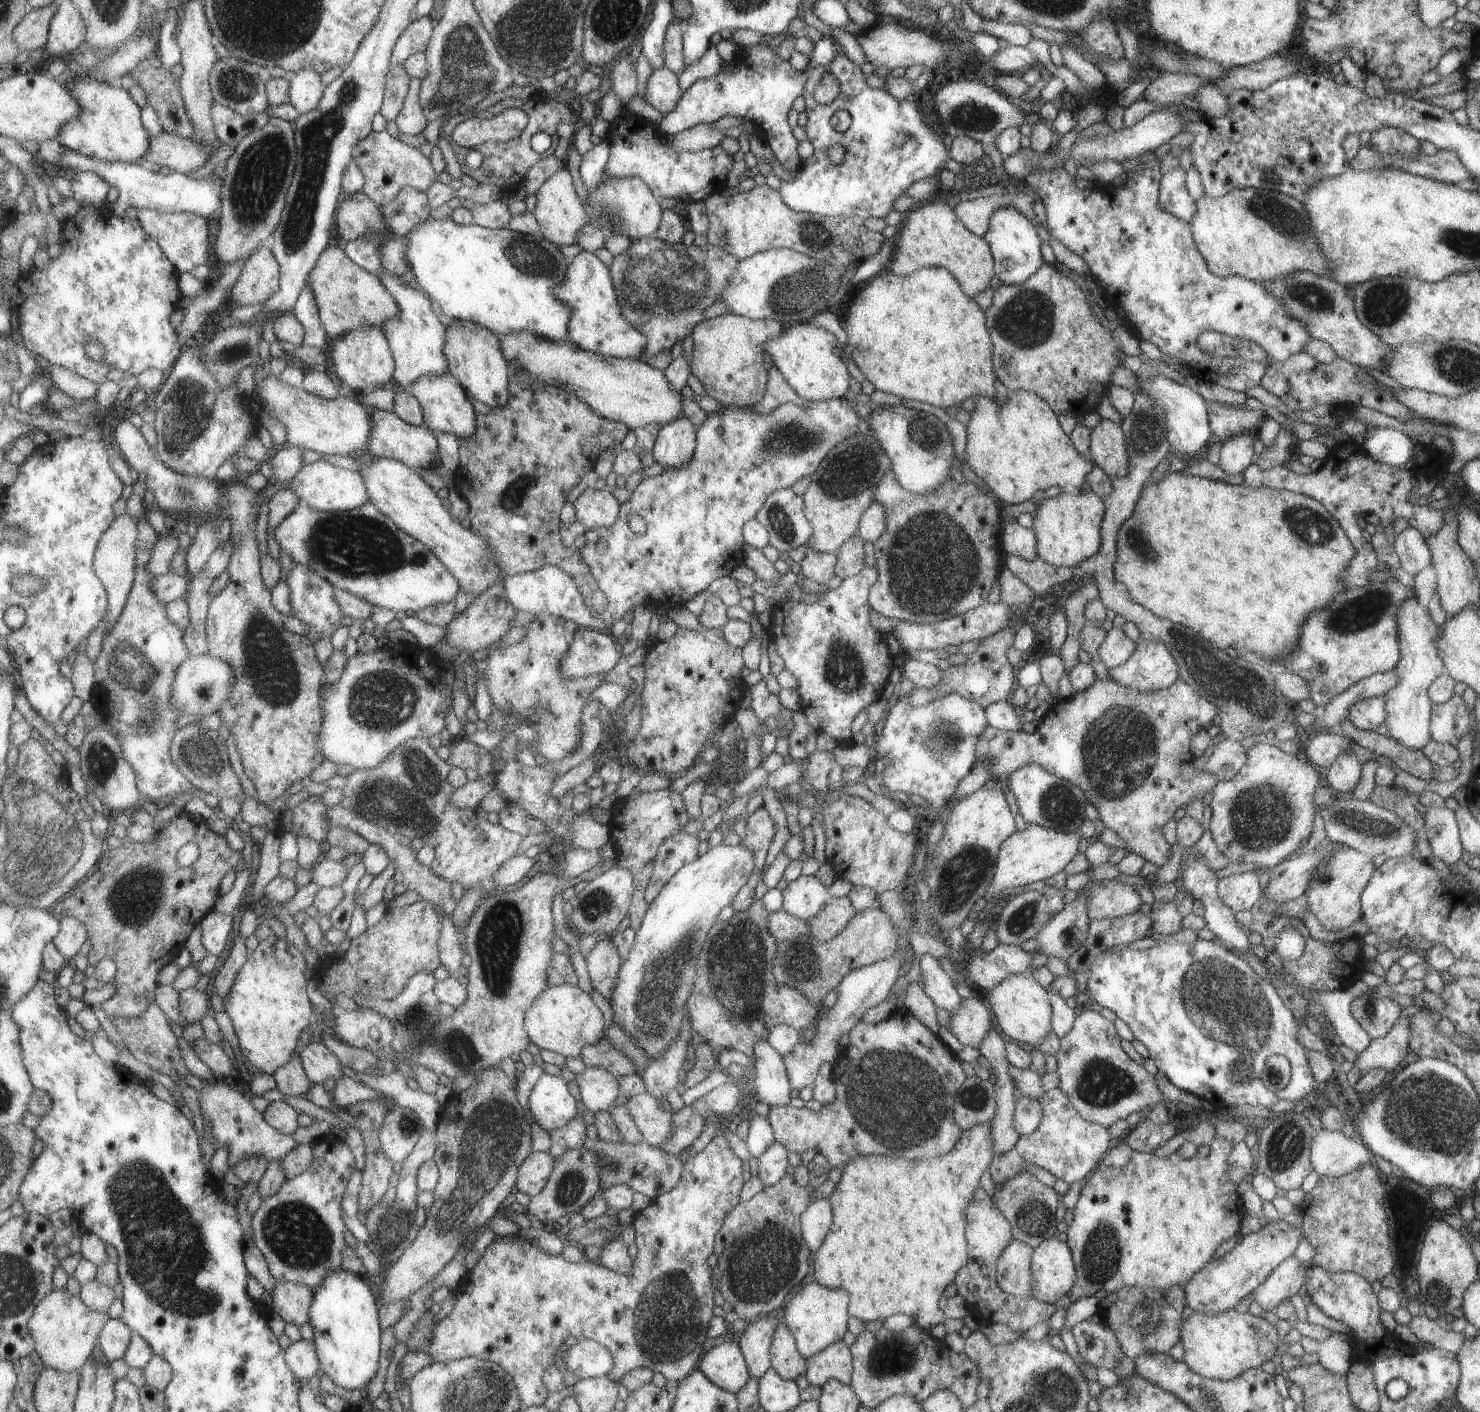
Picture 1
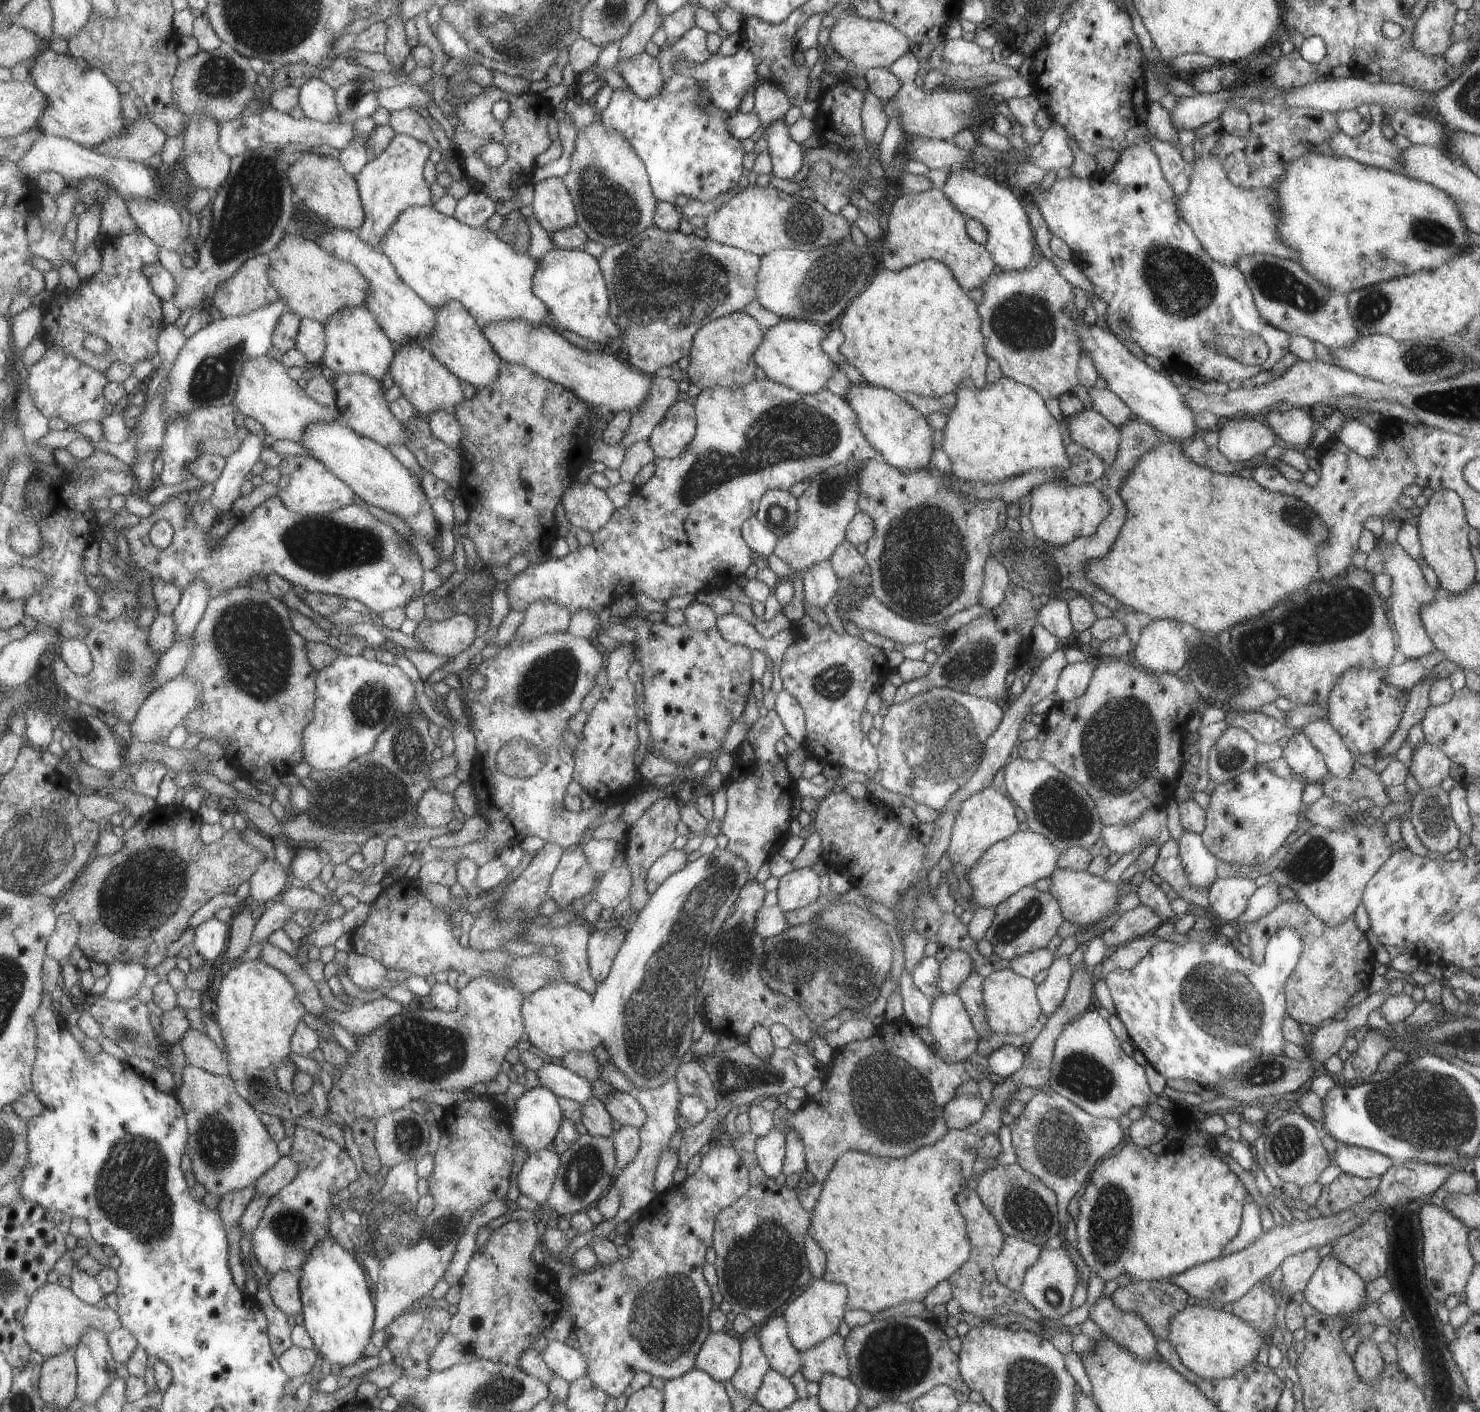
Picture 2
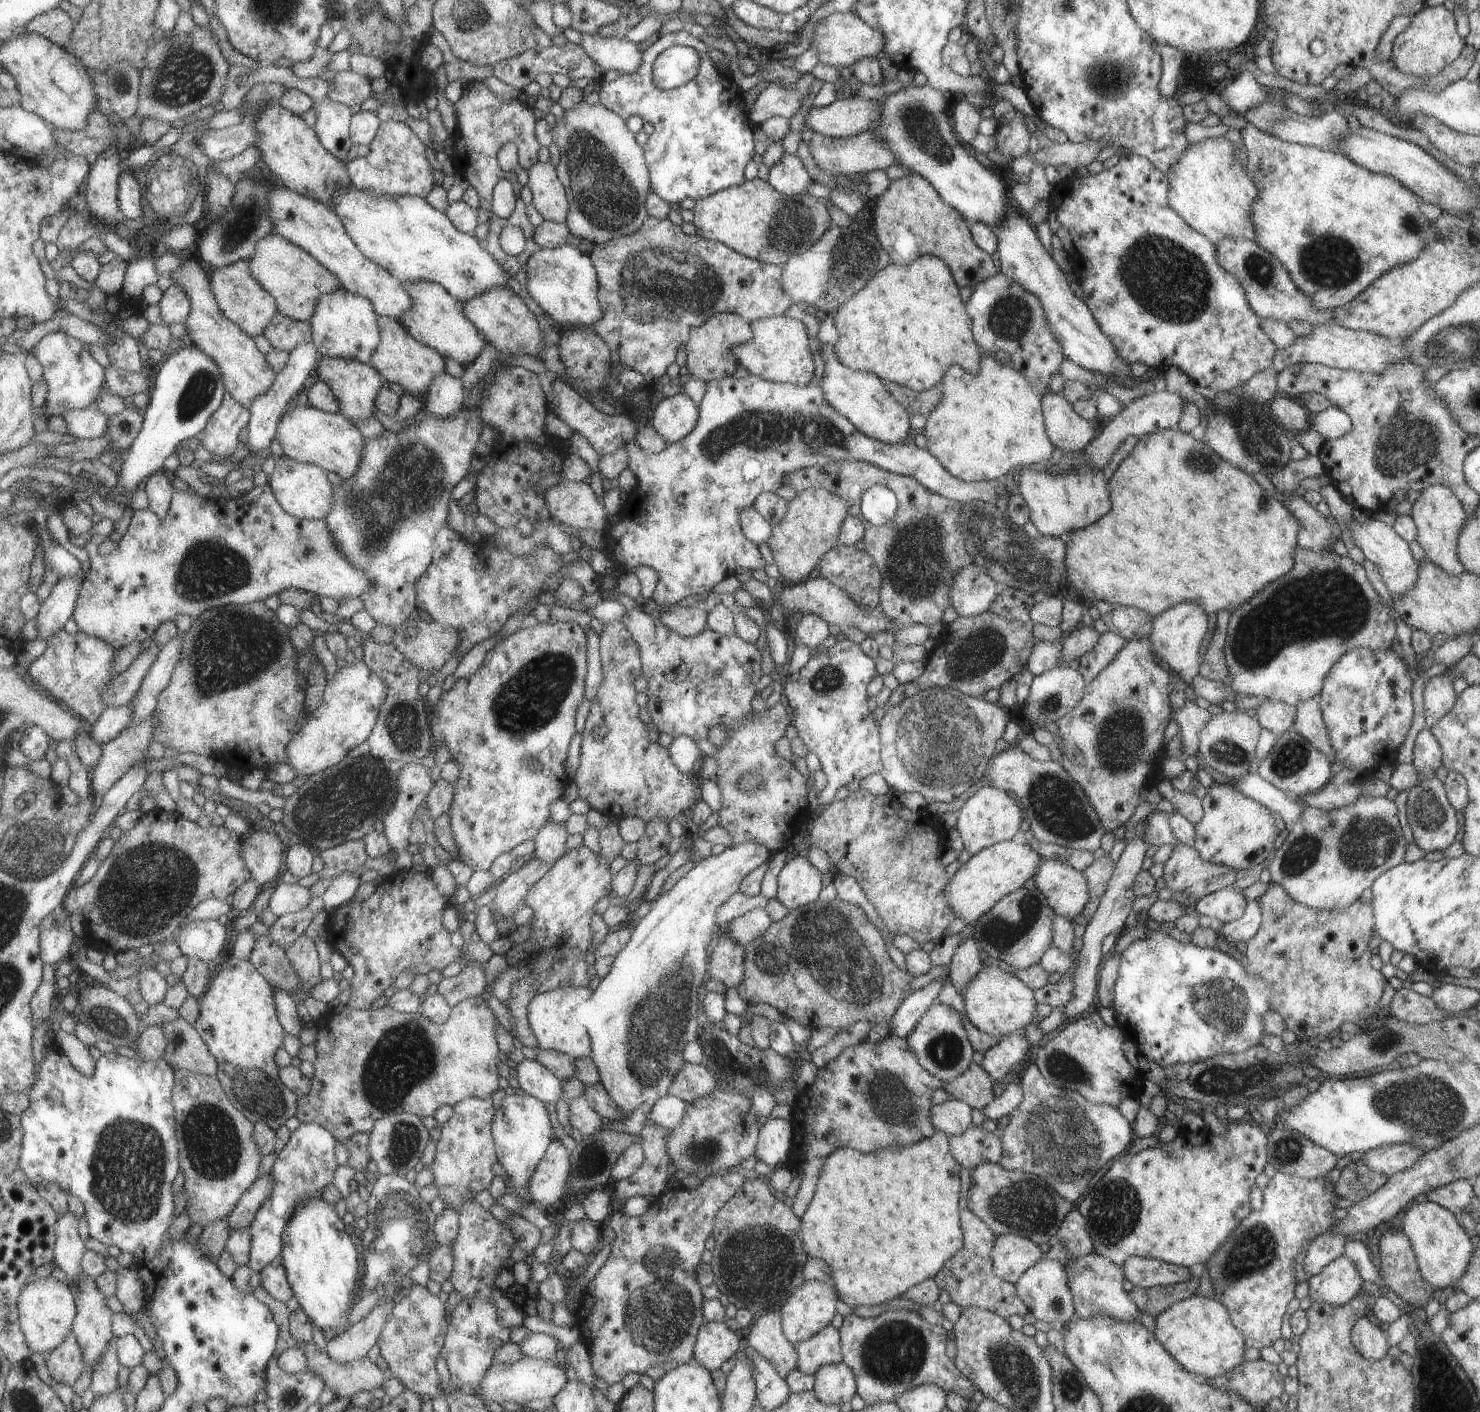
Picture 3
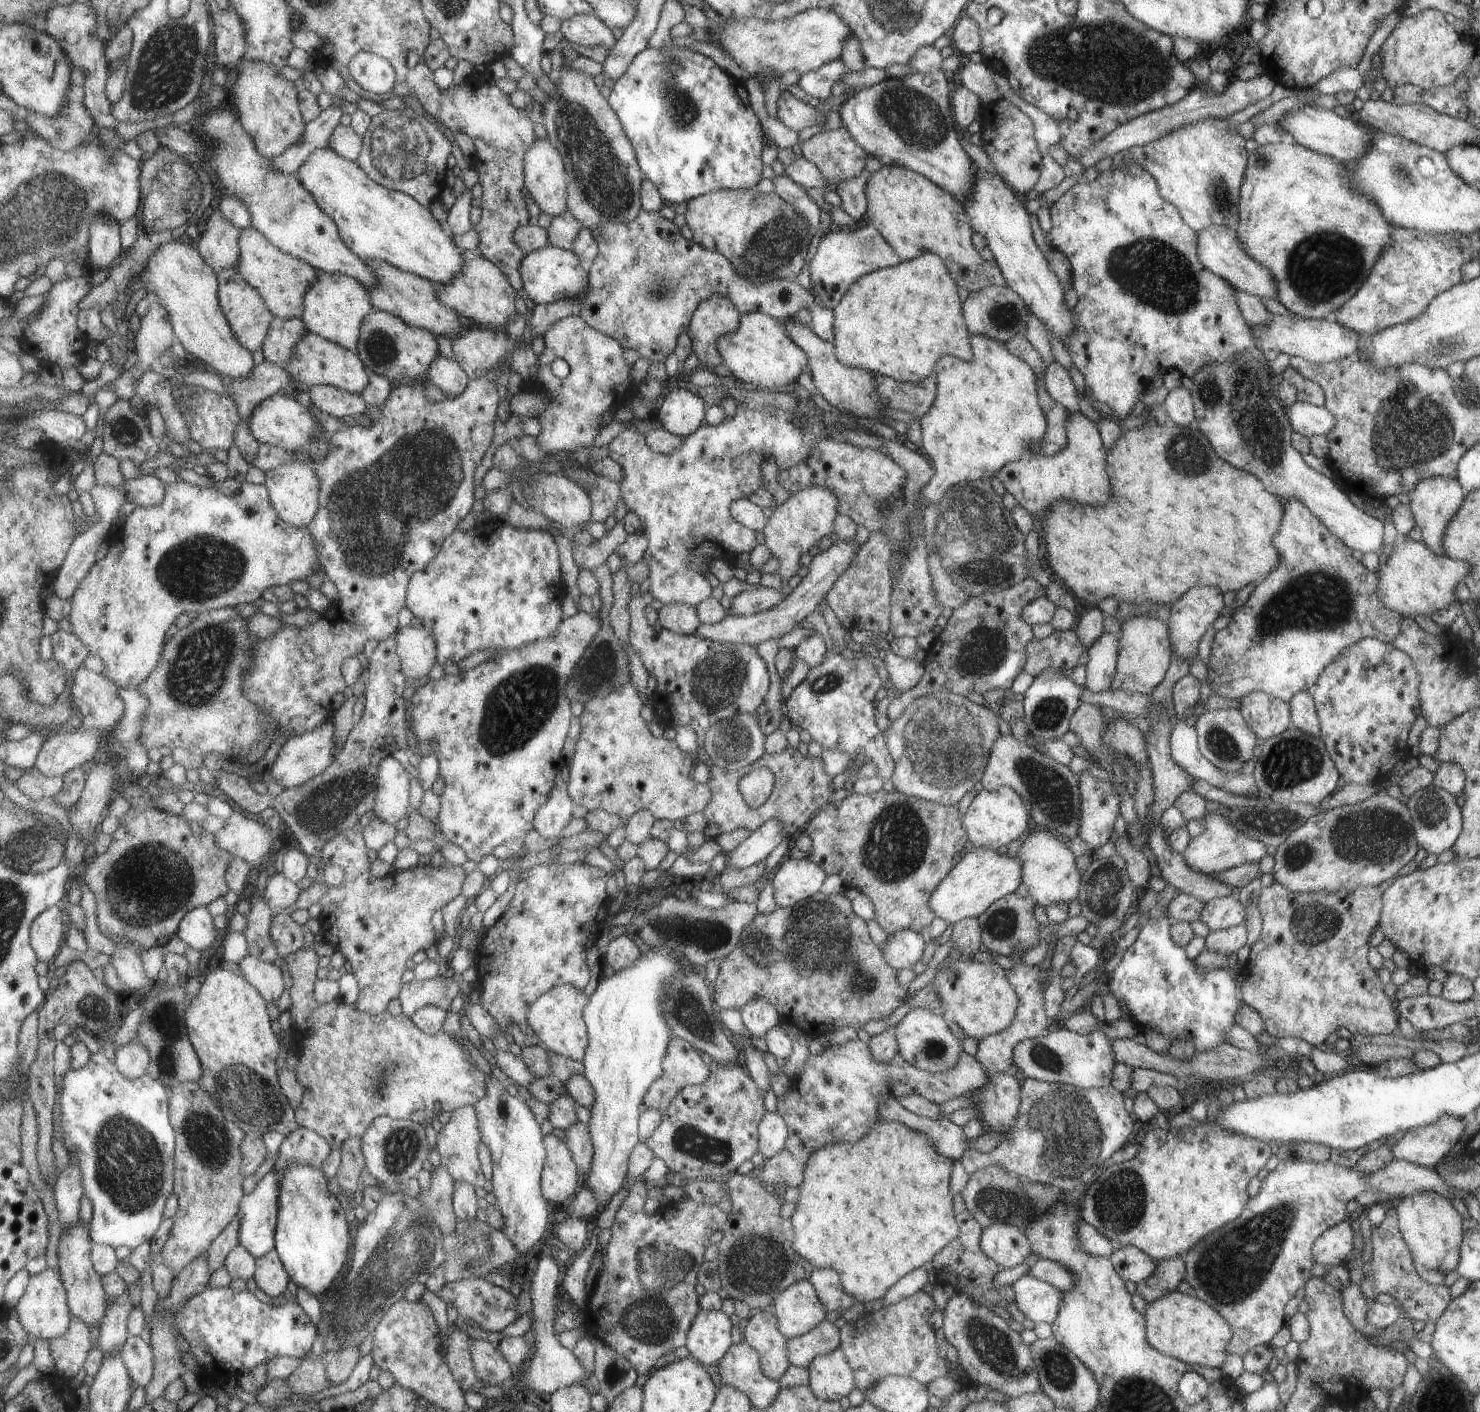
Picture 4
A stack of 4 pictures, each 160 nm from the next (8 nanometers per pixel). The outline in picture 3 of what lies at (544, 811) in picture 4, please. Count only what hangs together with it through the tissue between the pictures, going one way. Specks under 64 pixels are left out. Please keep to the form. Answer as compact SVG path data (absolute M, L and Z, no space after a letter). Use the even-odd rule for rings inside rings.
M549 819L535 841L535 856L548 863L557 862L567 852L567 841L570 832L565 823L558 823Z

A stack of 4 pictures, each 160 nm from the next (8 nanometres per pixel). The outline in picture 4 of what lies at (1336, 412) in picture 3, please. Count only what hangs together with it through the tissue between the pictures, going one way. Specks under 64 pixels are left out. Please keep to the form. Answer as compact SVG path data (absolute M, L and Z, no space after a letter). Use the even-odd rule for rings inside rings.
M1297 400L1288 406L1288 417L1293 430L1305 438L1325 436L1335 424L1335 417L1327 409Z

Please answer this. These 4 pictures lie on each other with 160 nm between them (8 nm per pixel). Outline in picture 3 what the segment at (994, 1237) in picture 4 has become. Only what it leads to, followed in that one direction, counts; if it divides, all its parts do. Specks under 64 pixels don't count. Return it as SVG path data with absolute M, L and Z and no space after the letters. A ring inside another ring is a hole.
M995 1235L988 1252L991 1272L1001 1281L1011 1284L1041 1258L1039 1247L1019 1235Z

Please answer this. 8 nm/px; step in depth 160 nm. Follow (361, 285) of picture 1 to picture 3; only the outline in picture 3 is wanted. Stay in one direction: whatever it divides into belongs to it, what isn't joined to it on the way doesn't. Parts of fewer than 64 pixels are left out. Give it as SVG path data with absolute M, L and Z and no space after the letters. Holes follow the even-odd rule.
M271 232L259 240L251 258L255 278L276 298L278 312L298 321L310 322L317 311L320 296L344 285L317 257L304 248Z

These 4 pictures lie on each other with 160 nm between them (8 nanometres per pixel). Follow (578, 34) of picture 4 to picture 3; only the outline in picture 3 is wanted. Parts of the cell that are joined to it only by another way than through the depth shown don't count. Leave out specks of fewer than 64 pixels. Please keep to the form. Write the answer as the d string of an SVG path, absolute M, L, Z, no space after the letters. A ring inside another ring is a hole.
M582 33L582 45L599 66L600 71L621 70L634 73L644 62L643 52L637 50L636 42L620 35L603 37L598 33Z

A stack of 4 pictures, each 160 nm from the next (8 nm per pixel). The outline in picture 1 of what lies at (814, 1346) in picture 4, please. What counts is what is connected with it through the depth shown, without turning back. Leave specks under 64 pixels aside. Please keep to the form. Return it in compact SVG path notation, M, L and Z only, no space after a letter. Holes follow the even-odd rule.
M839 1339L807 1358L807 1368L803 1374L807 1382L819 1388L829 1379L849 1385L852 1376L852 1354L849 1354L849 1349Z

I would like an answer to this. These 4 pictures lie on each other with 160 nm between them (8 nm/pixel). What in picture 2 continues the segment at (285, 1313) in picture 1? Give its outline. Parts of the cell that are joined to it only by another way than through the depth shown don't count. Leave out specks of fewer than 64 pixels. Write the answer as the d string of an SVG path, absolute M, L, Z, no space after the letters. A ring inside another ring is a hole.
M296 1268L293 1271L276 1272L269 1280L269 1288L275 1304L289 1316L295 1316L303 1310L301 1277L302 1270Z

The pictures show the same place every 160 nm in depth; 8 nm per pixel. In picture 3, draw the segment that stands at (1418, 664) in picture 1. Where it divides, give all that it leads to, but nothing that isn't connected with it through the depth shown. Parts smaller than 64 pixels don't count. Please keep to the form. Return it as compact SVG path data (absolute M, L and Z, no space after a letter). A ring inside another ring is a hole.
M1368 515L1363 522L1357 522L1351 517L1348 530L1355 546L1361 550L1364 558L1373 562L1378 568L1382 582L1391 598L1400 597L1405 594L1406 590L1414 587L1417 571L1419 571L1418 562L1413 559L1407 547L1408 541L1397 536L1388 520L1382 519L1380 516Z

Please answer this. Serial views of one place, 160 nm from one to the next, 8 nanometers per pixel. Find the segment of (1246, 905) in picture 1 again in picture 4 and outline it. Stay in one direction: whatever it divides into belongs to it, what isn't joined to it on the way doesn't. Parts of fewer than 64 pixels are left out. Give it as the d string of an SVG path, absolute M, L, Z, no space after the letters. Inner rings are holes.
M1232 895L1208 900L1198 919L1211 932L1243 923L1245 915L1245 907L1237 900L1236 895Z

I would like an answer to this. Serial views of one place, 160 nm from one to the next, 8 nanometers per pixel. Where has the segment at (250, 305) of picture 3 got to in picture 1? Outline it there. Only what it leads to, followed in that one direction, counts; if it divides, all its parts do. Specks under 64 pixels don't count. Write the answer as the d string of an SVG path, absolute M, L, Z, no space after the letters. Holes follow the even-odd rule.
M261 246L245 260L242 276L231 290L231 299L240 306L263 305L280 291L281 277L281 265L272 246Z

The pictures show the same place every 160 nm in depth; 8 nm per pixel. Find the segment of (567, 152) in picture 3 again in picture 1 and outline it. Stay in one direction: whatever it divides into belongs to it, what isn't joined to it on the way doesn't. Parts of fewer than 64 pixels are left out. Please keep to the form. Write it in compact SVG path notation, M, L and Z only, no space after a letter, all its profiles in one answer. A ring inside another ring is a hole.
M605 172L601 182L590 193L588 192L584 205L590 216L589 223L600 227L607 235L613 228L613 232L620 232L632 241L654 237L662 214L652 188L641 177L618 179L605 175Z

